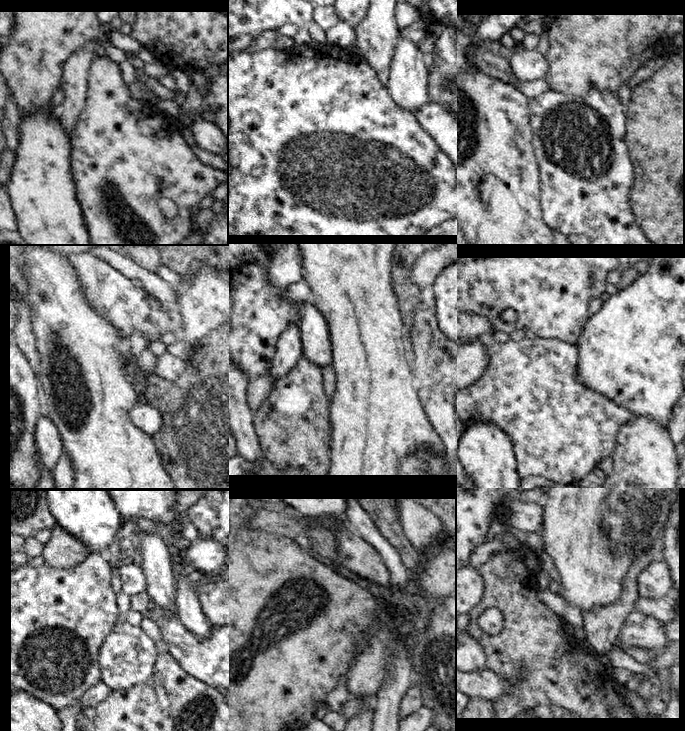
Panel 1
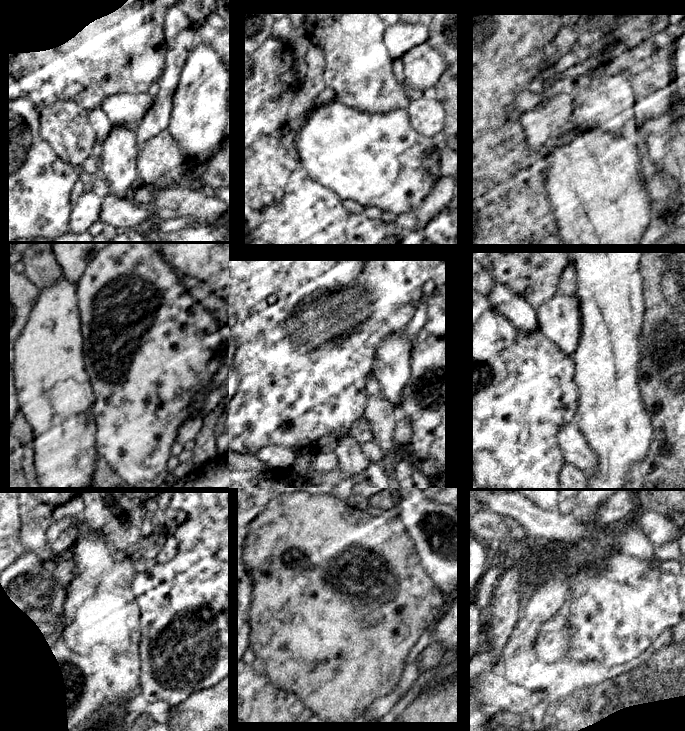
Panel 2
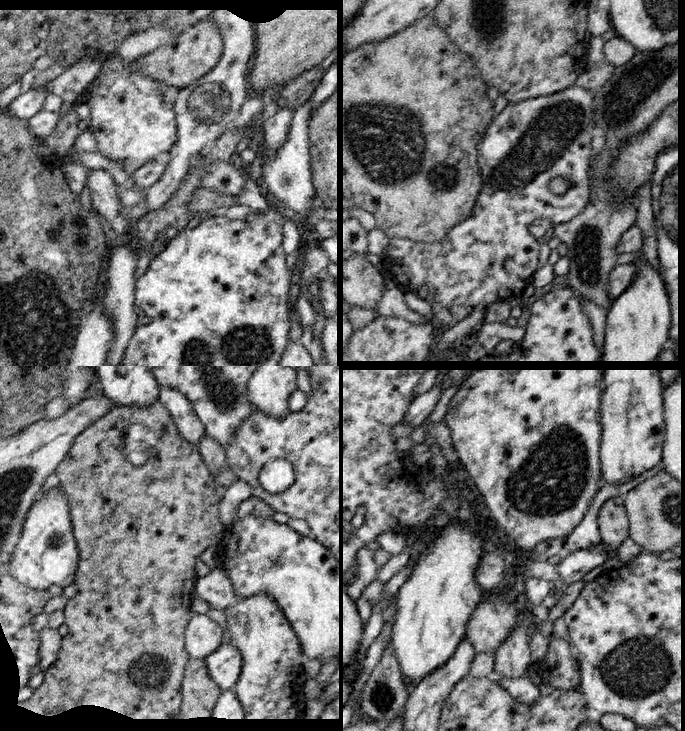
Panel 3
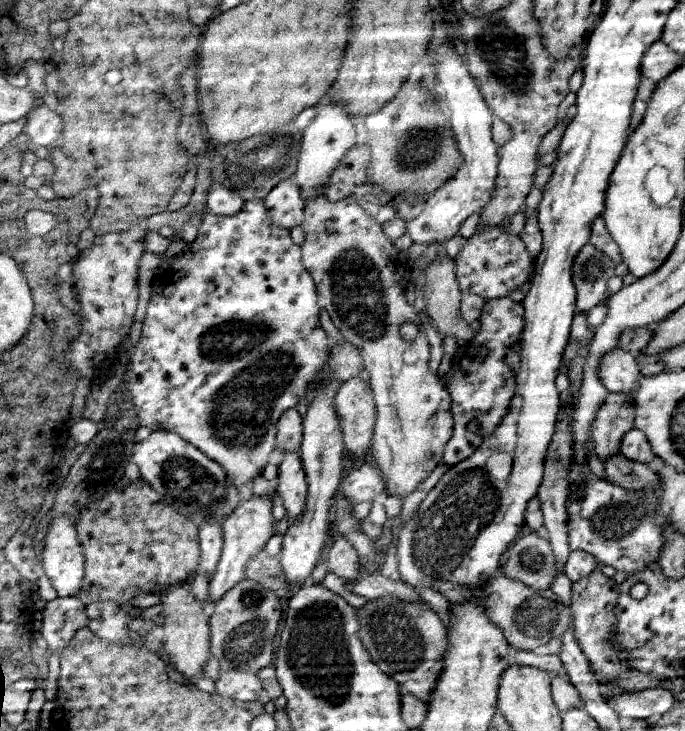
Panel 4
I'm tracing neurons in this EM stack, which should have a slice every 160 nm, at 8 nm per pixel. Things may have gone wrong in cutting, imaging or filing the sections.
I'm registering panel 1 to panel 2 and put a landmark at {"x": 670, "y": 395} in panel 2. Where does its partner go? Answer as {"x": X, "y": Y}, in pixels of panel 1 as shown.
{"x": 411, "y": 260}

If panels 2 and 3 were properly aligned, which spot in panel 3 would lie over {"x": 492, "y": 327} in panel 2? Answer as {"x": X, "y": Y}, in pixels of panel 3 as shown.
{"x": 197, "y": 367}

